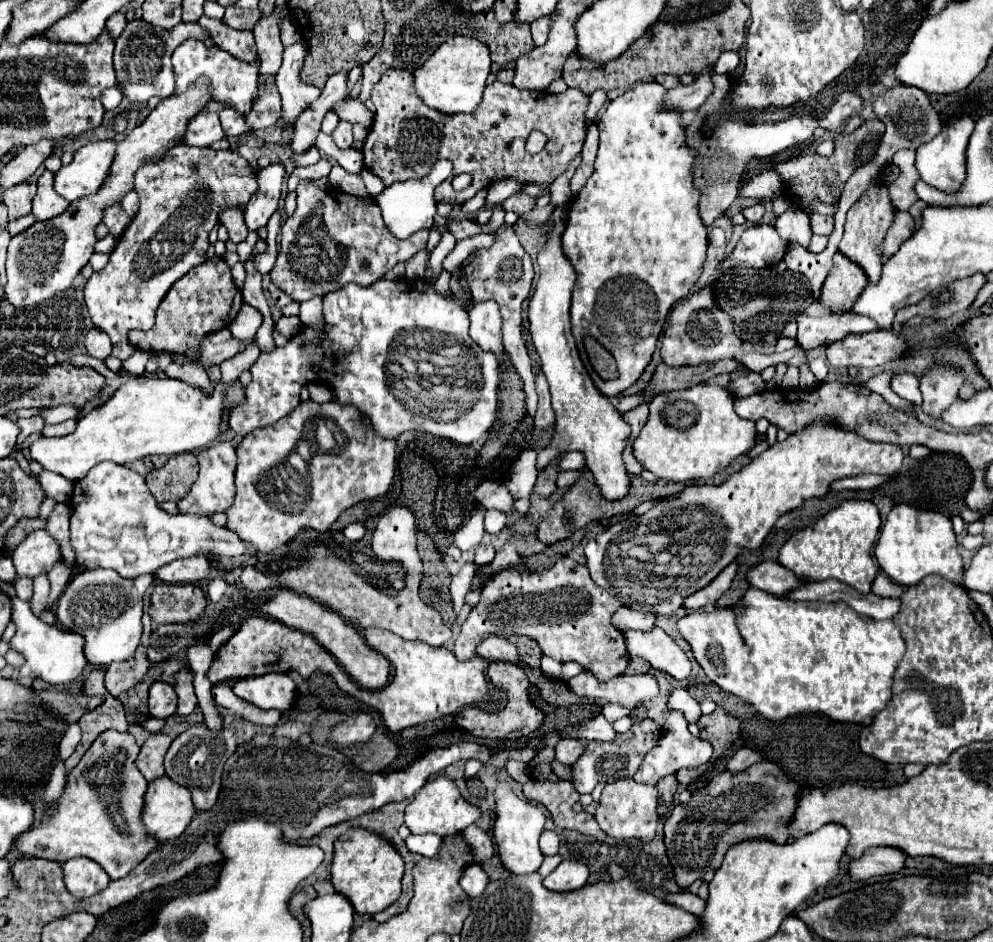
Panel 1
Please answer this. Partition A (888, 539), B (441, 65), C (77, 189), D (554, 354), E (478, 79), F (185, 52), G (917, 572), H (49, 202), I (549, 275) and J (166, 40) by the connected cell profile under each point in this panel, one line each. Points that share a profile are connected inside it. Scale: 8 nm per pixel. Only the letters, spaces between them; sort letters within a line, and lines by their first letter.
A G
B E
C
D I
F
H
J

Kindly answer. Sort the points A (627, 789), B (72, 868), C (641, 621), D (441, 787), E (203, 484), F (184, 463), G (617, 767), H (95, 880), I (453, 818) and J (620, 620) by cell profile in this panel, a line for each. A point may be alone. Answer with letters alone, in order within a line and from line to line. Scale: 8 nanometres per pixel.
A
B H
C J
D I
E
F
G

